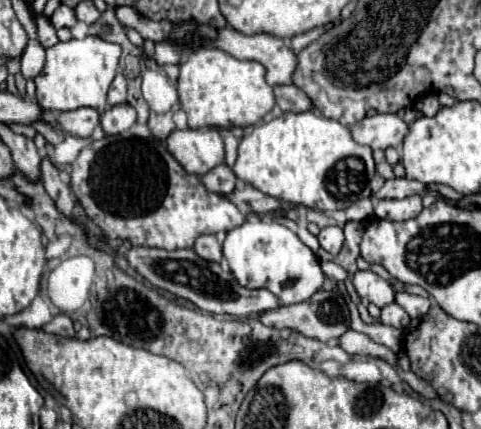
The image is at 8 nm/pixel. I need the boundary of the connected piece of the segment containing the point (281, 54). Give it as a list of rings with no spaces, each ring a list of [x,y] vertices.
[[[225,27],[219,31],[219,43],[211,43],[211,47],[219,47],[237,59],[259,61],[267,69],[267,83],[271,87],[293,83],[297,55],[287,49],[281,39],[263,33],[247,37],[239,31],[231,31],[231,27]]]

